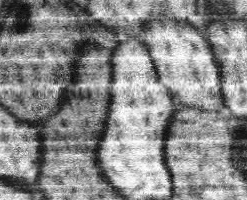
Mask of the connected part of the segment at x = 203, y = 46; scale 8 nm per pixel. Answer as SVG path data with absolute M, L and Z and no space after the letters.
M155 20L153 26L141 36L145 44L153 50L160 81L167 85L172 96L181 107L189 107L200 111L219 112L227 106L223 89L223 64L216 56L212 41L209 40L209 28L195 28L191 23L177 20Z

